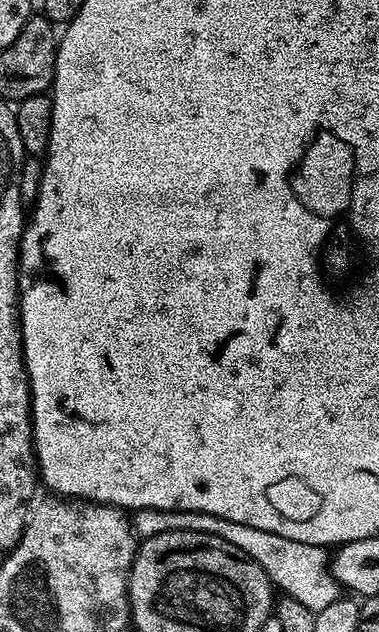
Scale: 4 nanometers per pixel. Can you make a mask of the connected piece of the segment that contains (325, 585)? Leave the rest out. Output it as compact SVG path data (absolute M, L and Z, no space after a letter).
M217 516L210 517L205 533L222 538L222 542L230 542L230 546L237 548L243 556L258 562L258 566L266 570L273 585L283 595L302 602L302 606L311 612L320 612L322 606L330 606L330 602L341 599L342 589L330 571L330 552L327 547L294 542L290 538L282 538L282 534L270 534L270 530L254 530L254 526L242 526L242 522L230 522Z

